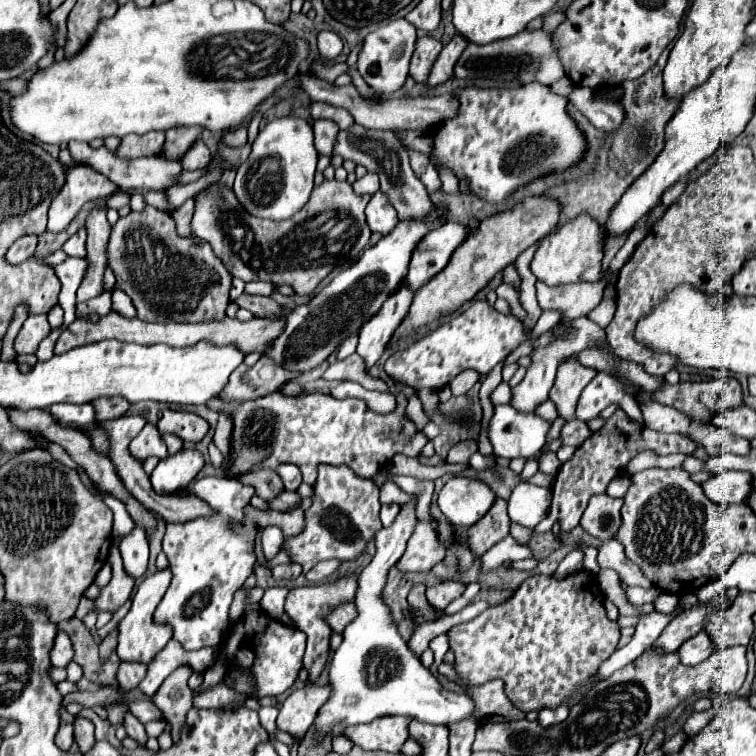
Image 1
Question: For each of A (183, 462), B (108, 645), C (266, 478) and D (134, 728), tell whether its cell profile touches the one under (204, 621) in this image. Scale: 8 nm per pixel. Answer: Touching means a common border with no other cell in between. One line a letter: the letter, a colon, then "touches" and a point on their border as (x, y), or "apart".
A: touches (187, 487)
B: apart
C: touches (247, 483)
D: apart

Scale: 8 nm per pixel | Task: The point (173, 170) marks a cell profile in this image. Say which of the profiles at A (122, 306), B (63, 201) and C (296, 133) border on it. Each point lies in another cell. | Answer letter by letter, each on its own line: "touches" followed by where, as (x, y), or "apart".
A: apart
B: touches (102, 173)
C: apart

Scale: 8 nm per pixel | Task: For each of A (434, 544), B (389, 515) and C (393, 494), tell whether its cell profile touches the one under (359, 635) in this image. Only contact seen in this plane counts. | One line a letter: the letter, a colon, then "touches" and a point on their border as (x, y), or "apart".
A: touches (406, 545)
B: touches (394, 520)
C: touches (409, 503)

